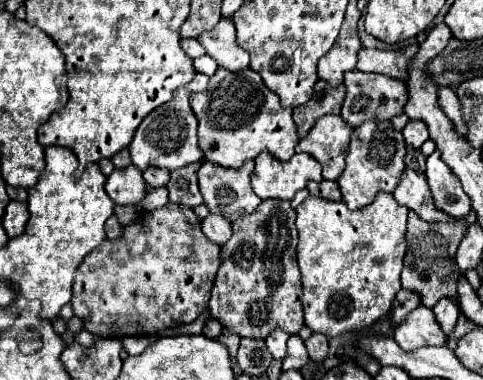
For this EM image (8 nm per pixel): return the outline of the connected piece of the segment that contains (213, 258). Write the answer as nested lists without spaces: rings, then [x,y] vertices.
[[[167,203],[155,211],[141,213],[131,225],[123,227],[119,239],[105,239],[99,249],[93,249],[77,267],[73,281],[73,315],[83,321],[83,329],[93,335],[129,337],[129,335],[159,335],[165,329],[193,323],[209,305],[211,287],[219,269],[221,247],[205,237],[201,219],[185,205]]]

